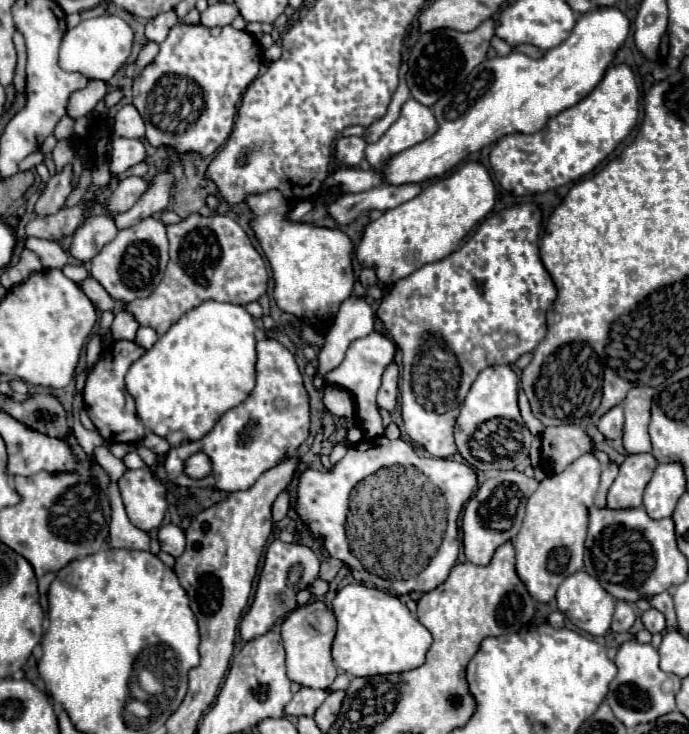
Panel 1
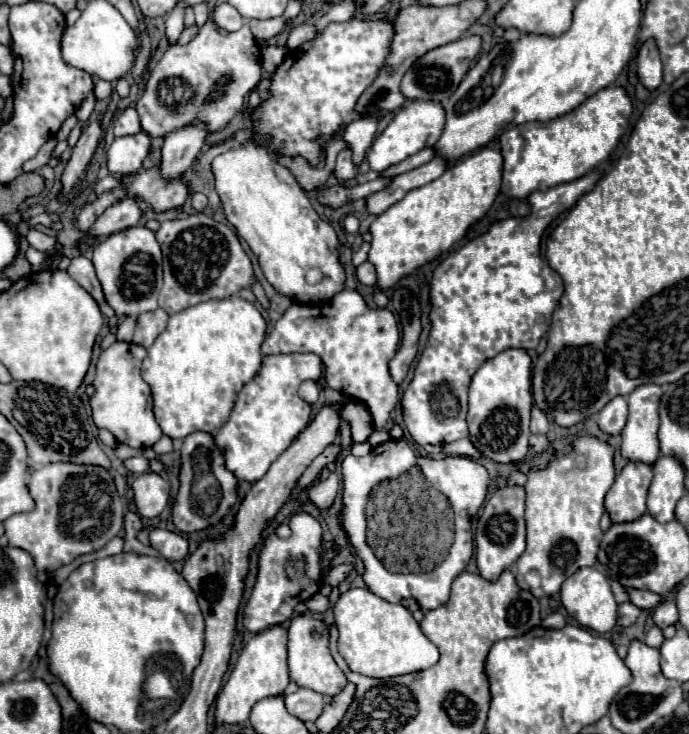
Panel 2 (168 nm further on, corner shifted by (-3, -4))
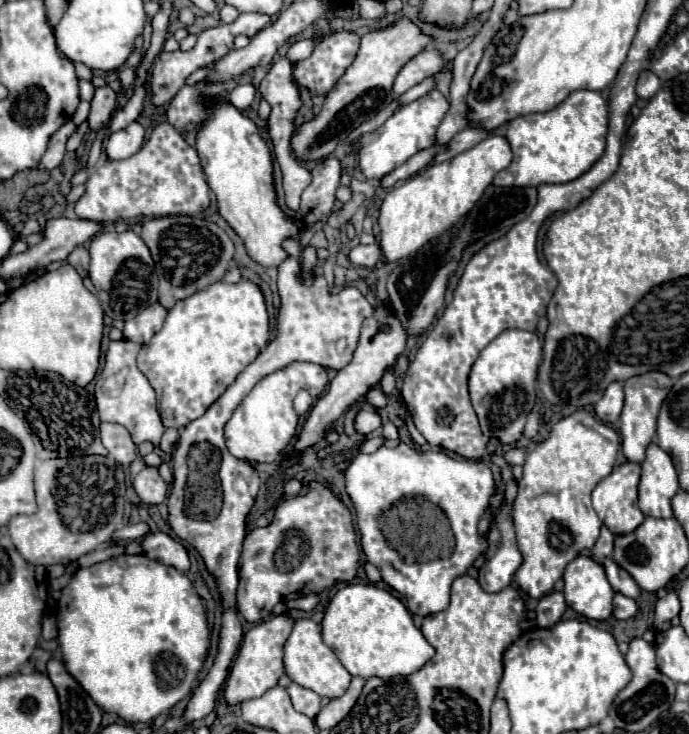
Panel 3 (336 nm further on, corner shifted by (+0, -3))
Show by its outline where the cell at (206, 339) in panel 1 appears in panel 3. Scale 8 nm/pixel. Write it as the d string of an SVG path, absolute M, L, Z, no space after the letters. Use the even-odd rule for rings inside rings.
M241 278L237 284L227 284L223 280L215 282L213 286L207 286L205 290L199 290L197 294L191 294L189 298L177 302L169 310L163 328L151 338L149 344L141 346L141 352L137 356L139 370L147 376L157 394L157 410L163 424L167 428L185 428L189 422L201 418L207 408L235 382L239 372L243 372L257 358L267 342L269 314L265 296L261 288L247 278Z

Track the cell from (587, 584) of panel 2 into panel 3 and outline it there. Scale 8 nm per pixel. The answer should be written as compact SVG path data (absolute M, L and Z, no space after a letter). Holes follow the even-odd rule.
M577 556L563 572L567 606L589 620L607 620L613 610L613 588L605 570L591 556Z

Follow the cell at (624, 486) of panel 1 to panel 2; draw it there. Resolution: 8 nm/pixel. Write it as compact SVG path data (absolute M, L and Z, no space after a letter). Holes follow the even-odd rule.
M628 463L606 493L606 511L612 523L634 521L646 513L646 493L652 483L652 467L646 463Z

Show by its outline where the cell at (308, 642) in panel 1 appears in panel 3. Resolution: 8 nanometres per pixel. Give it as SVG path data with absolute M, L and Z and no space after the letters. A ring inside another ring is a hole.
M307 618L297 620L291 636L285 642L285 672L299 686L305 686L305 688L317 692L319 696L327 696L327 698L339 698L341 694L345 694L345 690L349 688L351 678L353 678L347 672L347 668L341 664L341 660L335 656L335 652L323 644L319 624L315 624L313 620L307 620Z

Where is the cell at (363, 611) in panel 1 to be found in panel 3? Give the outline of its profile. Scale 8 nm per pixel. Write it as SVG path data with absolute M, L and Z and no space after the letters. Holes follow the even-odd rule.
M347 584L331 598L321 620L323 642L339 656L353 676L409 676L421 670L435 654L421 630L413 624L411 612L387 588L375 584Z

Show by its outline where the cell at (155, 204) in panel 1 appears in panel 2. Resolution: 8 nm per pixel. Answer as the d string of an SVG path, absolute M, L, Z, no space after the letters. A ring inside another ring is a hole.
M190 125L182 127L178 131L172 131L162 145L162 163L160 163L160 173L166 181L180 179L188 167L196 161L202 145L204 145L206 131L204 127Z

